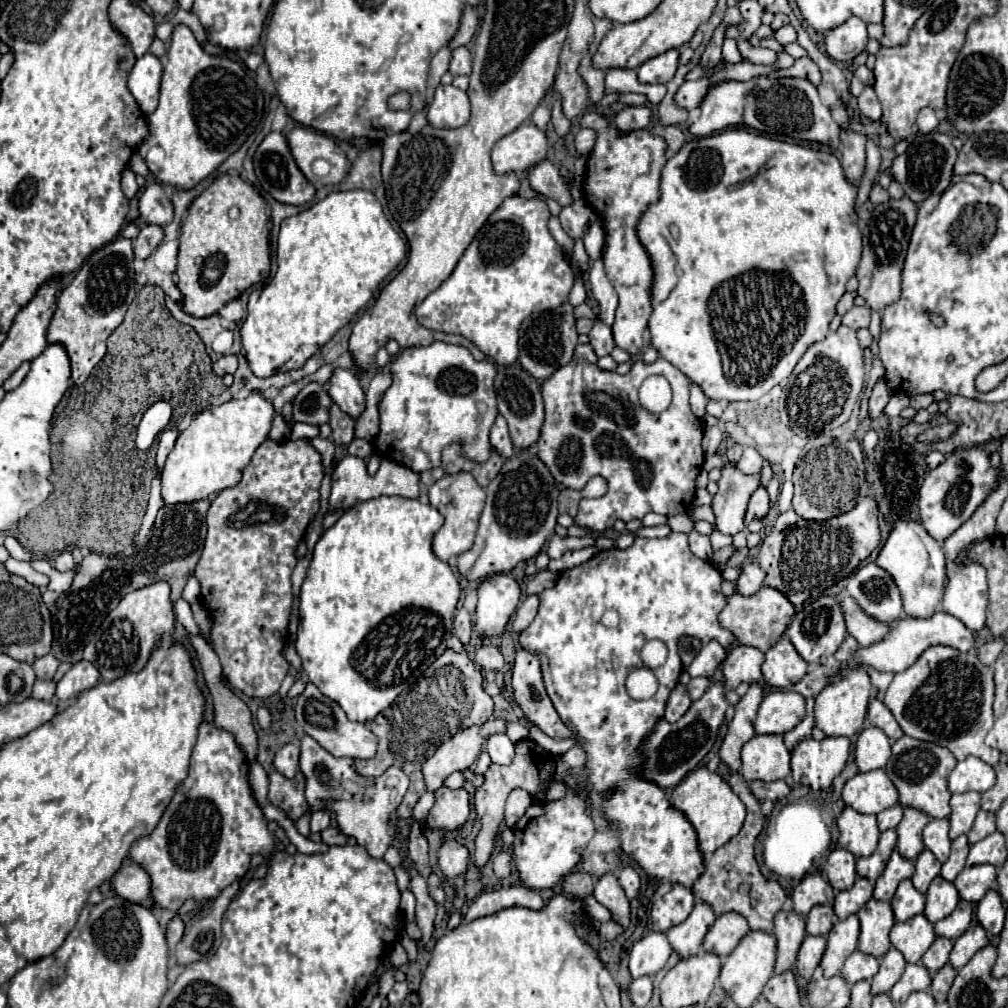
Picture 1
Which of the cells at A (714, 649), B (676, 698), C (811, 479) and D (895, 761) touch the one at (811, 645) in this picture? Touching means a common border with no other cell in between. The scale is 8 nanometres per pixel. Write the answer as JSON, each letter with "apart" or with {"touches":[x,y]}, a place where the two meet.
{"A":"apart","B":"apart","C":"apart","D":"apart"}

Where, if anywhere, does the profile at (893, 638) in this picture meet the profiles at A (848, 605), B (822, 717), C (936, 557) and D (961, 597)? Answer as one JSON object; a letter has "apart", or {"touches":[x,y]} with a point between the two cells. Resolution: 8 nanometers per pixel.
{"A":{"touches":[879,639]},"B":{"touches":[849,671]},"C":{"touches":[922,619]},"D":{"touches":[959,620]}}

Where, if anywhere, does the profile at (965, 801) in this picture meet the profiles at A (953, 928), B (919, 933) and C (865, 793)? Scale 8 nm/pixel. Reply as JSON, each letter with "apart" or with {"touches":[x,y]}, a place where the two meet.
{"A":"apart","B":"apart","C":"apart"}

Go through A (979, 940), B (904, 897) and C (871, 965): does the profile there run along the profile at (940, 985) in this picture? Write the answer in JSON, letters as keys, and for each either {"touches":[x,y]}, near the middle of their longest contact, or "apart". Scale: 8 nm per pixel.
{"A":{"touches":[953,967]},"B":"apart","C":"apart"}

